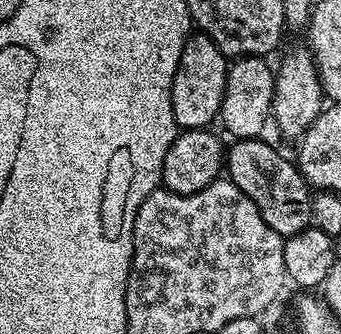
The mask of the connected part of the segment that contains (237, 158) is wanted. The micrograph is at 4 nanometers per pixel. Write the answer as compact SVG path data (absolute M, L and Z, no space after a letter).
M238 139L233 144L224 153L224 169L228 180L240 187L240 191L244 191L252 203L256 203L264 223L268 223L268 227L272 227L272 231L284 239L311 228L314 215L310 206L312 189L306 184L306 178L297 164L291 158L289 161L281 157L266 139Z

